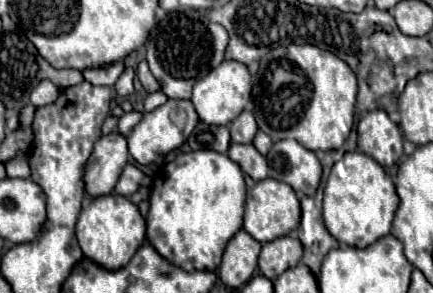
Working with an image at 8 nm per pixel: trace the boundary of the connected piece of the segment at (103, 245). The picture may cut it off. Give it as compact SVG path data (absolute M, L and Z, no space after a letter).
M109 193L85 203L77 221L77 241L85 257L109 271L117 271L125 267L135 251L145 243L145 219L137 205L133 205L127 197Z

